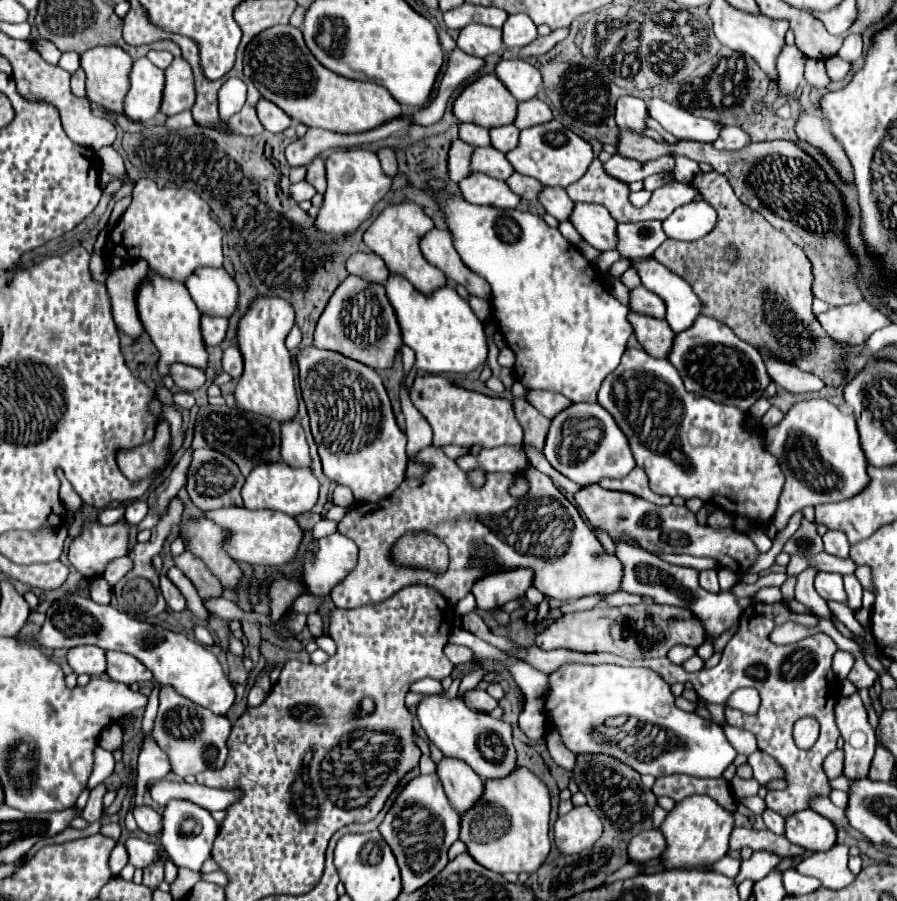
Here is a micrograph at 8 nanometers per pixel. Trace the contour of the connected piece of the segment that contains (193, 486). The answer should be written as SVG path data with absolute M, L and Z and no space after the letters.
M198 449L192 453L192 463L188 467L188 483L186 483L186 489L188 489L188 495L190 495L190 501L202 509L202 511L208 511L208 509L220 509L220 507L240 507L242 505L242 497L240 497L240 489L244 485L244 475L240 473L238 465L224 457L222 453L216 453L214 449Z

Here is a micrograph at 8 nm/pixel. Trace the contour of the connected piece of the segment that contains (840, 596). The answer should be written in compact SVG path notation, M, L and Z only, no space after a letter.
M820 571L816 575L816 581L814 581L814 587L818 591L818 595L826 601L838 601L838 603L846 603L846 591L844 591L844 585L842 585L842 577L836 575L836 573L824 573Z

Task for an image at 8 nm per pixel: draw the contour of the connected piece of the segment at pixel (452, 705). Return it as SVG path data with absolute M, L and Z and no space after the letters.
M452 676L442 680L442 691L424 695L418 703L418 721L426 731L428 739L446 755L468 763L482 779L506 777L516 767L516 751L512 745L510 723L494 719L488 713L472 711L460 697L446 697L446 691L453 681Z

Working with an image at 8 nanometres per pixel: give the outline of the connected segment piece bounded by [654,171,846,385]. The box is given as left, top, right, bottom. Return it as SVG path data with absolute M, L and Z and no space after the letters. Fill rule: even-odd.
M716 171L698 173L690 181L694 189L702 195L704 201L708 201L716 213L718 221L712 233L706 237L692 241L692 243L662 243L654 251L654 259L660 261L664 267L668 267L672 273L682 277L700 297L702 303L702 315L714 317L716 321L728 325L734 329L734 333L750 343L764 347L770 355L780 357L782 361L788 361L802 371L818 375L826 385L840 385L842 383L842 371L838 369L838 363L844 359L846 351L842 345L838 345L834 339L826 335L822 325L816 321L812 313L812 265L808 257L802 253L798 245L794 245L782 231L774 229L760 213L754 213L750 207L738 201L734 195L728 179ZM732 245L738 251L738 257L734 263L730 263L724 255L726 247Z

